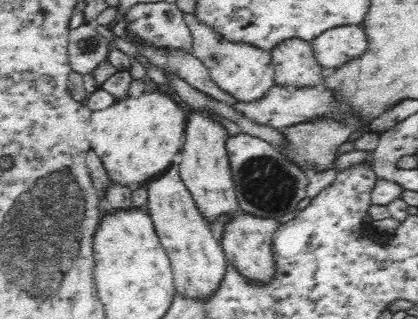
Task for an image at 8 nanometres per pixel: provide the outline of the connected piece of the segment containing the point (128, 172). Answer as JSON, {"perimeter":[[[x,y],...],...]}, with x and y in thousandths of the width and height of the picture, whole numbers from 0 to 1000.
{"perimeter":[[[359,285],[325,304],[309,298],[301,310],[280,310],[263,342],[225,348],[213,367],[213,392],[206,392],[203,433],[218,470],[239,495],[268,577],[330,583],[335,567],[392,542],[421,498],[440,448],[450,361],[452,348],[433,342],[407,301],[388,288]]]}

